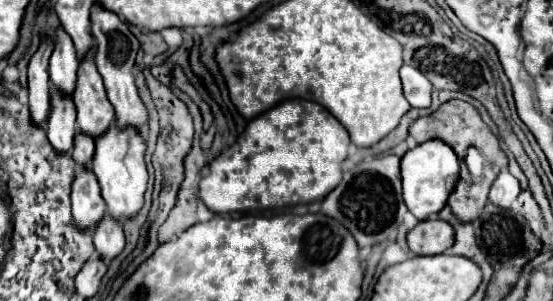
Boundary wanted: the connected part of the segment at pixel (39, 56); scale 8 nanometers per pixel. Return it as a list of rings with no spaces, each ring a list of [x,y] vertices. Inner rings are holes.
[[[45,40],[29,62],[29,114],[31,124],[35,124],[37,128],[47,124],[51,112],[51,84],[47,74],[51,52],[53,42]]]

